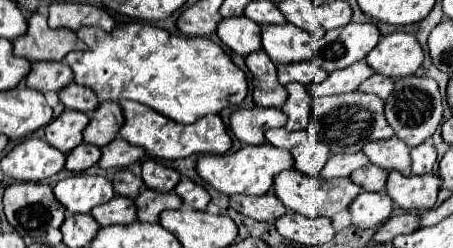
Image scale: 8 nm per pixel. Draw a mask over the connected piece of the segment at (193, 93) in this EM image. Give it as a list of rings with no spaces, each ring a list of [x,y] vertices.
[[[127,23],[115,27],[111,33],[105,33],[97,27],[85,27],[77,31],[77,37],[87,45],[87,51],[71,51],[65,61],[75,73],[75,83],[93,89],[99,101],[121,101],[131,99],[143,103],[157,113],[177,121],[177,123],[195,123],[197,119],[221,113],[225,107],[239,105],[247,95],[245,73],[231,61],[231,57],[213,41],[203,37],[177,37],[149,23]]]

